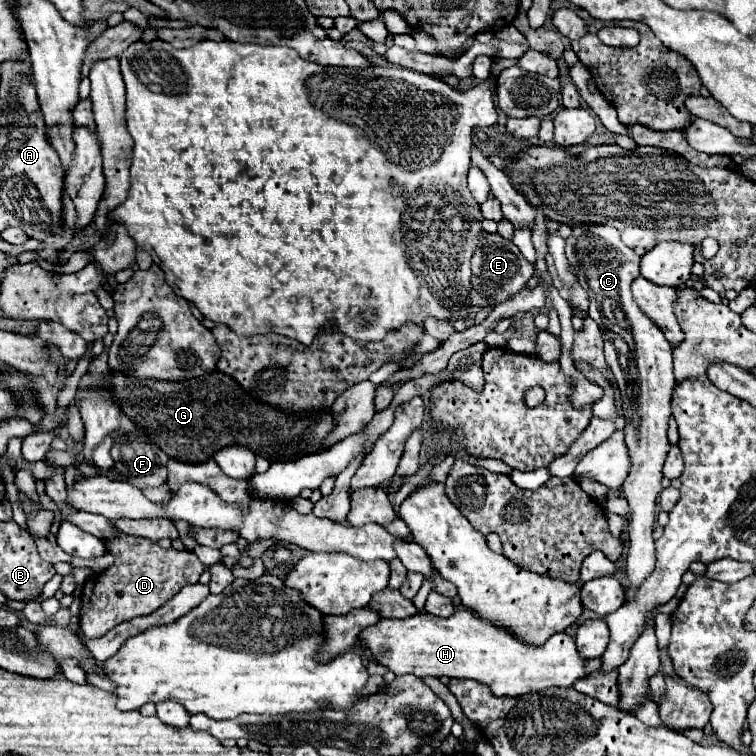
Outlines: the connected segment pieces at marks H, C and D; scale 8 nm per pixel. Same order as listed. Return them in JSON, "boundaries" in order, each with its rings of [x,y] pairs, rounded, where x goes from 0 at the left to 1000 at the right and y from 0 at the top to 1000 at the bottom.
{"boundaries":[[[[622,807],[601,810],[595,817],[577,817],[566,810],[534,820],[503,820],[492,831],[476,836],[476,847],[500,878],[519,886],[524,894],[593,894],[622,897],[643,905],[651,918],[661,921],[693,921],[709,913],[733,907],[751,910],[762,899],[772,897],[775,873],[767,870],[759,844],[749,836],[728,841],[720,854],[698,854],[675,841],[669,833],[656,831]]],[[[767,296],[757,304],[757,312],[749,317],[749,339],[751,347],[762,354],[762,365],[770,381],[780,392],[778,418],[791,429],[799,444],[802,460],[802,481],[807,484],[823,529],[823,550],[828,556],[825,585],[831,587],[831,601],[836,608],[836,619],[828,640],[823,640],[825,659],[831,661],[833,677],[831,688],[831,743],[828,759],[833,767],[833,778],[828,780],[828,794],[836,794],[841,778],[862,759],[868,749],[865,735],[865,685],[868,685],[868,659],[876,648],[876,616],[878,603],[884,601],[884,556],[889,550],[886,529],[892,519],[892,492],[889,492],[889,458],[878,447],[876,437],[862,429],[857,418],[849,415],[844,402],[836,394],[833,376],[847,365],[847,339],[823,323],[815,302],[788,299],[788,296]]],[[[159,706],[153,714],[138,714],[140,730],[151,733],[153,741],[146,751],[116,765],[108,778],[108,807],[106,807],[106,833],[116,844],[132,844],[151,828],[169,823],[183,815],[201,812],[217,802],[238,778],[259,772],[270,757],[270,746],[259,738],[257,730],[212,725],[201,714],[185,709]]]]}

